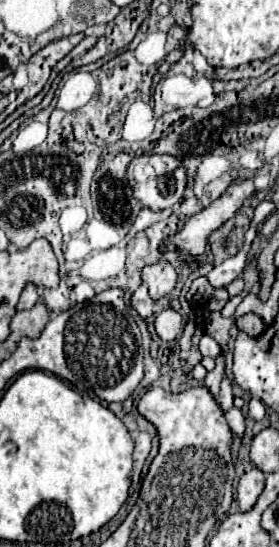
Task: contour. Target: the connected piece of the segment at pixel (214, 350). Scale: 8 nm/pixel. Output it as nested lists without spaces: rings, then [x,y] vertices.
[[[203,336],[201,338],[201,342],[199,342],[199,350],[201,350],[201,354],[203,356],[211,356],[211,358],[217,358],[217,356],[221,356],[223,354],[223,346],[221,344],[217,344],[211,336]]]

